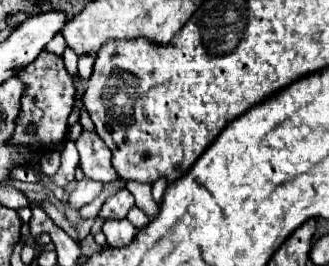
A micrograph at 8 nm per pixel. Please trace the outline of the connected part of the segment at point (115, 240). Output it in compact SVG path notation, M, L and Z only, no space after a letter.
M113 220L103 224L103 234L107 236L107 244L113 248L127 246L139 230L129 220Z

